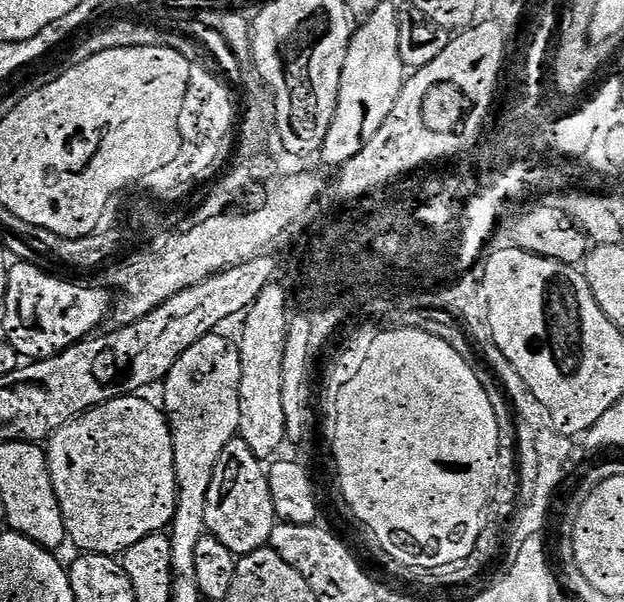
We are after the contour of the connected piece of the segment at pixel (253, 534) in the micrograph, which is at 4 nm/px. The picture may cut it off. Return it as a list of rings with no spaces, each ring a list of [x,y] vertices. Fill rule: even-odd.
[[[240,436],[231,439],[227,448],[223,448],[213,473],[213,491],[205,513],[206,531],[240,556],[268,547],[269,537],[278,522],[269,476],[262,459],[256,458]]]

